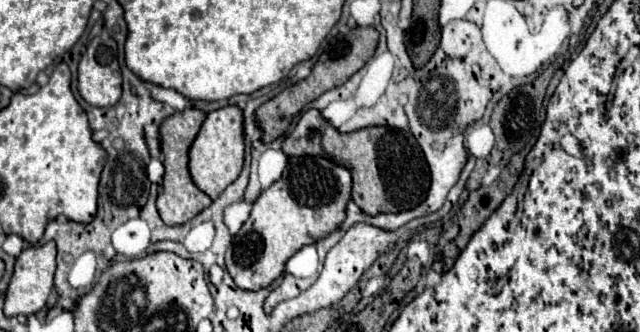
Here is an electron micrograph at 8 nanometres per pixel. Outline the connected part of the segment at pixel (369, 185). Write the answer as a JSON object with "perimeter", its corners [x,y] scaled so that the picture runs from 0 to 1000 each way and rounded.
{"perimeter":[[[486,325],[473,337],[467,373],[461,392],[442,422],[442,458],[448,470],[467,470],[467,464],[486,464],[486,470],[514,470],[552,524],[552,608],[577,651],[589,651],[598,639],[617,639],[617,620],[608,608],[598,548],[592,542],[592,506],[589,506],[589,422],[598,410],[598,386],[567,386],[548,404],[533,404],[527,398],[505,349],[498,331]]]}

